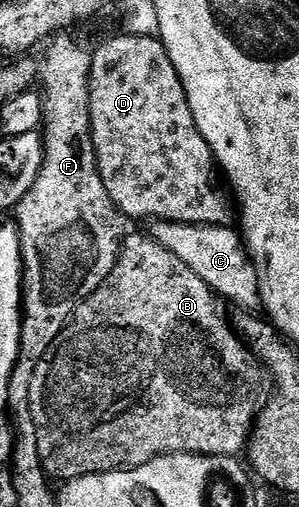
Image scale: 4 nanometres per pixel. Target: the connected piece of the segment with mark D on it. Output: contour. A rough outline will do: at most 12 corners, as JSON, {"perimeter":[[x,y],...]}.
{"perimeter":[[157,37],[93,50],[98,174],[123,218],[233,226]]}

